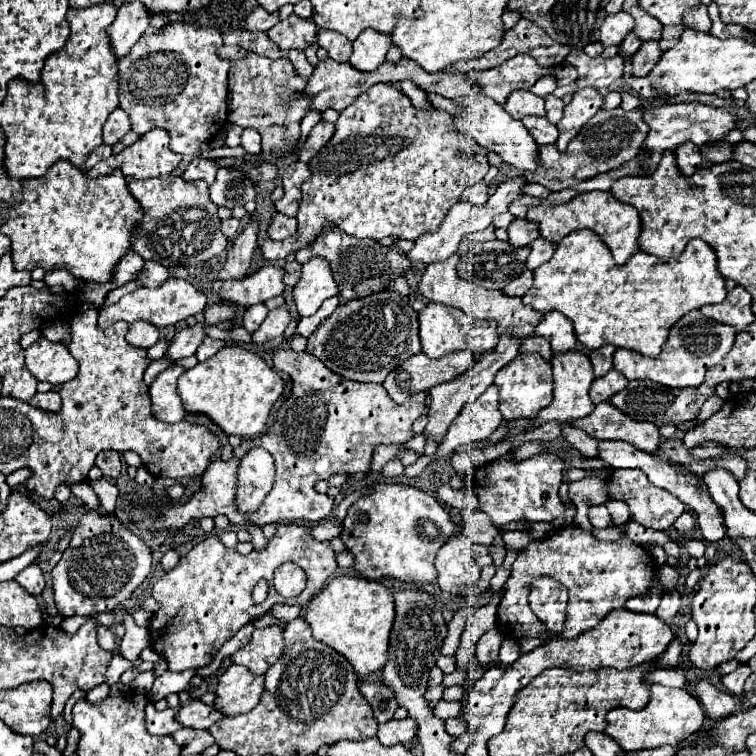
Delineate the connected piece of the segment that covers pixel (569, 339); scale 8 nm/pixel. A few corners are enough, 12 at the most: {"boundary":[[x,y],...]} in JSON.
{"boundary":[[547,312],[537,336],[553,352],[577,348],[573,326],[559,312]]}

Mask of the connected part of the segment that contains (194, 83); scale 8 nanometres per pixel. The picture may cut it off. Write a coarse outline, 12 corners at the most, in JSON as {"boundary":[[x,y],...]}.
{"boundary":[[171,22],[119,60],[133,132],[195,156],[227,122],[211,26]]}

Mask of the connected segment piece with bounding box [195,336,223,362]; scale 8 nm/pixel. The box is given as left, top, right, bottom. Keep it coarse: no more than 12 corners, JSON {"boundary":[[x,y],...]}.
{"boundary":[[205,336],[195,356],[199,362],[221,350],[223,342]]}

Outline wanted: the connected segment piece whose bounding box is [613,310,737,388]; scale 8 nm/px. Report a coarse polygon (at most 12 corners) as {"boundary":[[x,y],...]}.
{"boundary":[[691,310],[657,358],[619,348],[627,380],[697,388],[735,328]]}

